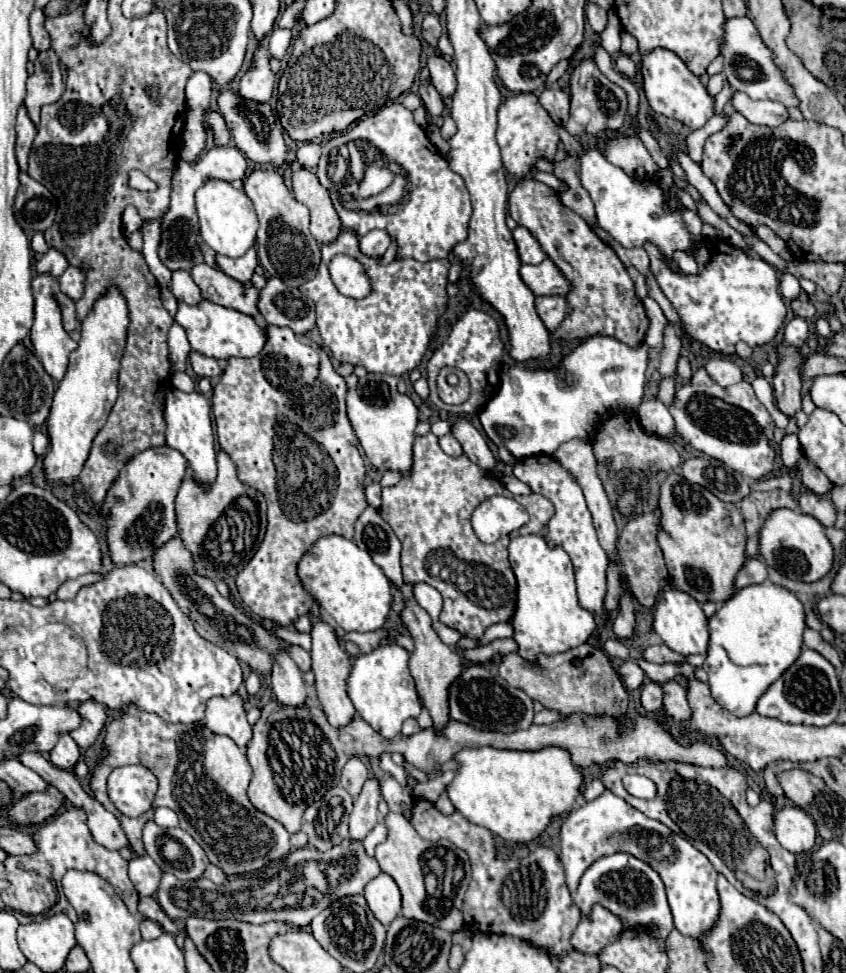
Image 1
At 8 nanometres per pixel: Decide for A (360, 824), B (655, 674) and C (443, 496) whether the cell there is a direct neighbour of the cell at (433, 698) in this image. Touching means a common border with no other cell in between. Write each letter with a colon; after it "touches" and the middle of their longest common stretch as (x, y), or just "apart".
A: apart
B: apart
C: touches (408, 582)

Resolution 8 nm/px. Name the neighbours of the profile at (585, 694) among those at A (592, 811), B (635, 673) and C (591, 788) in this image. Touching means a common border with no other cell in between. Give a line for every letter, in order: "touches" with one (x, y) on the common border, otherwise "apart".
A: apart
B: touches (621, 680)
C: apart

